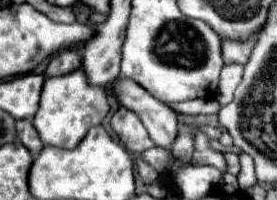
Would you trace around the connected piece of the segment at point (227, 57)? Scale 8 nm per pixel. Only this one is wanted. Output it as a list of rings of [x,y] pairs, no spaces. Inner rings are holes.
[[[252,37],[252,41],[222,41],[224,65],[230,65],[230,63],[246,65],[254,43],[256,43],[256,37]]]

